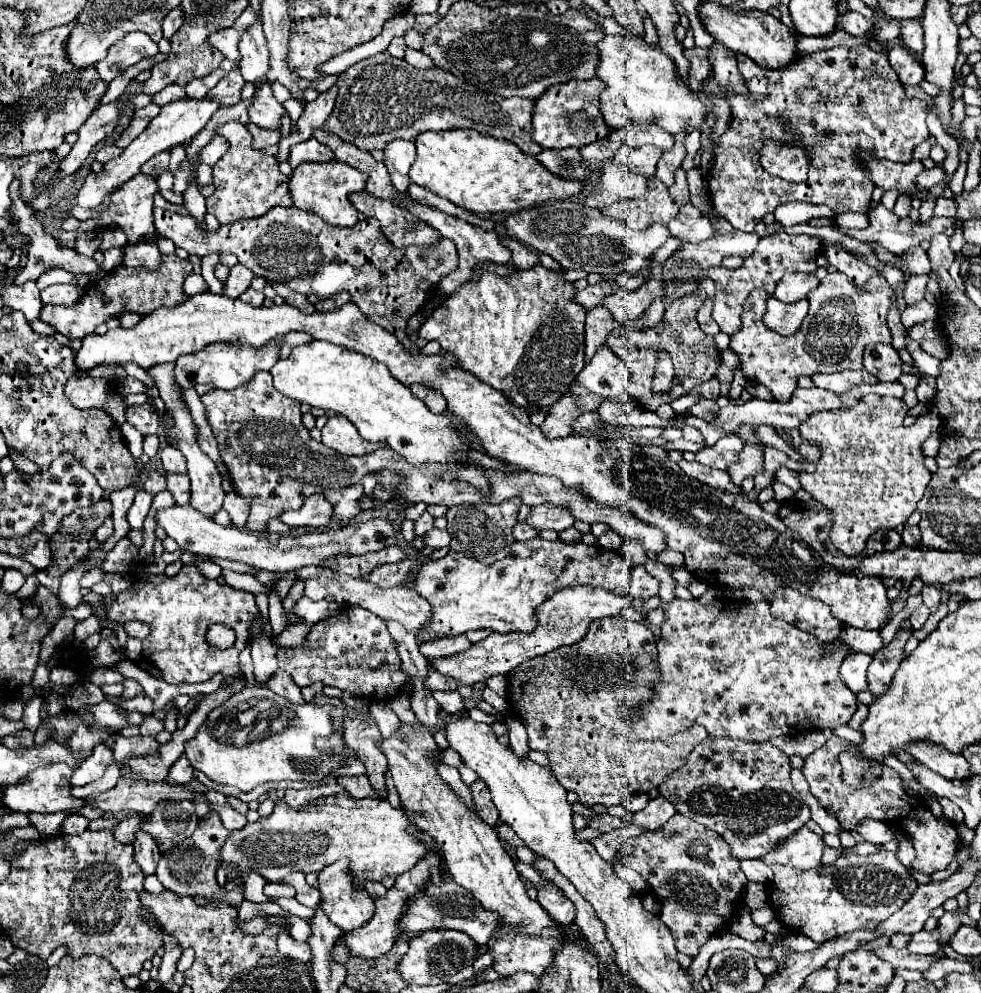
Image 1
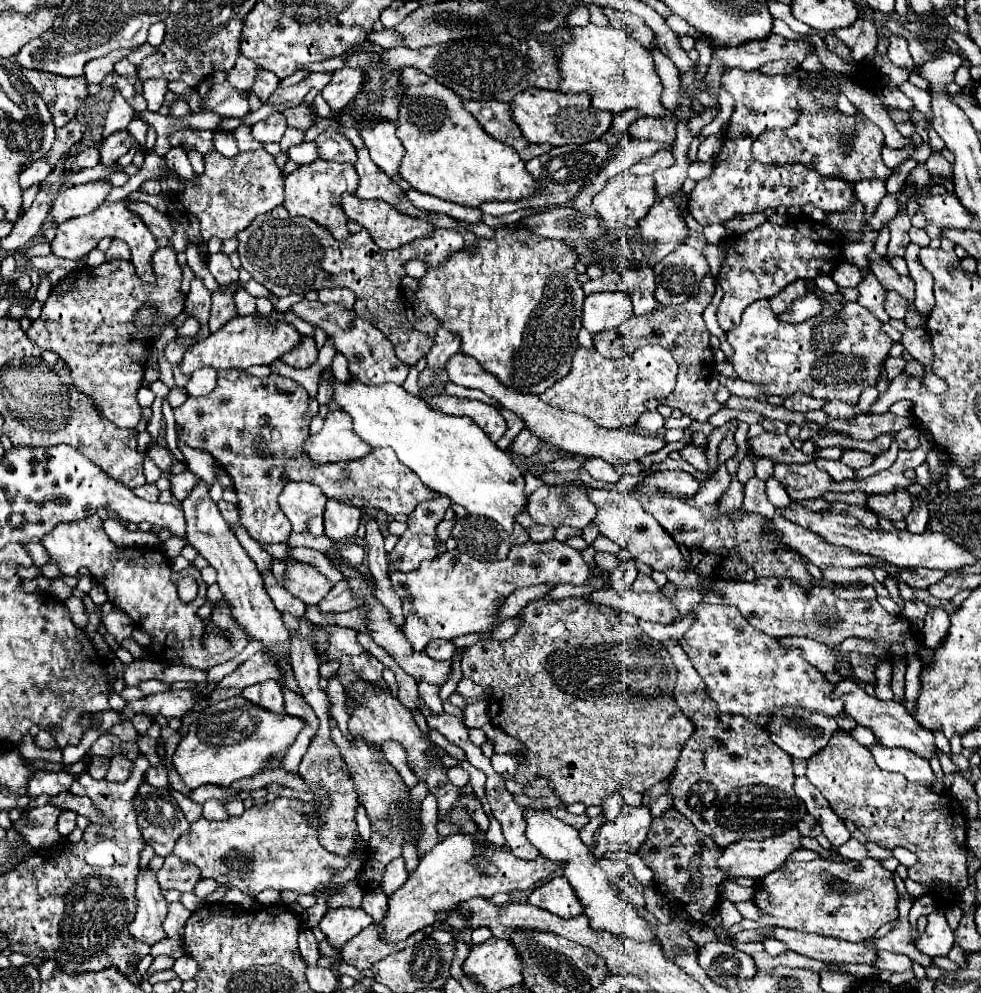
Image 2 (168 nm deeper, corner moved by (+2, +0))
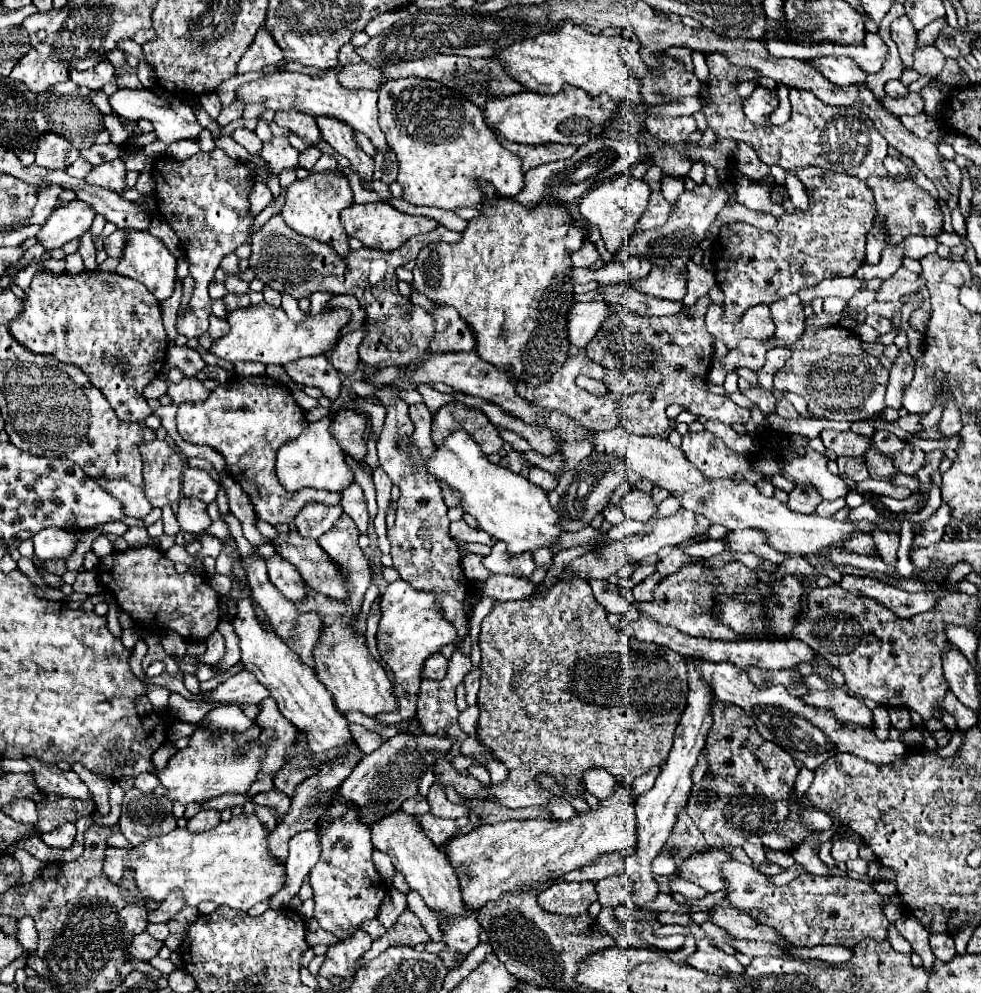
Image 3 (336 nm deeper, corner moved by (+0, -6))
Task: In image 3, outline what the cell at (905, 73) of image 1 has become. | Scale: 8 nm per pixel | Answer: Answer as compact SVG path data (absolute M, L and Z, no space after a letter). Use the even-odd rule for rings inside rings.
M902 15L892 21L890 25L892 41L898 45L904 69L912 69L912 53L916 51L916 29L910 25L910 21Z

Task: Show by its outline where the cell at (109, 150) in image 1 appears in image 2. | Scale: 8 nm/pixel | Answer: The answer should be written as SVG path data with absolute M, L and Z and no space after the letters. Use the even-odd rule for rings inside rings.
M88 147L84 151L80 151L78 155L70 157L66 161L66 169L70 169L72 165L78 165L78 167L96 167L100 163L100 151L96 147Z

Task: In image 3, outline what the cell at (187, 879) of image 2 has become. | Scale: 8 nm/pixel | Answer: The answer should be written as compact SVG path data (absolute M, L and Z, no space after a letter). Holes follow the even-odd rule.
M174 893L174 897L168 897L166 903L162 903L152 915L148 915L148 923L164 923L170 917L174 917L184 907L182 893Z

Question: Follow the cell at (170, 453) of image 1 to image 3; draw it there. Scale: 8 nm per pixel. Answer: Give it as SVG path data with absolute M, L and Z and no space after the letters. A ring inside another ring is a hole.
M164 439L144 441L138 447L144 461L144 495L158 509L176 505L180 497L184 457Z

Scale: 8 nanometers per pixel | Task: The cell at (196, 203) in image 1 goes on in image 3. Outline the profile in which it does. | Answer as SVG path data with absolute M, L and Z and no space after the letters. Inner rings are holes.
M118 87L116 93L112 93L110 97L110 105L112 109L124 117L124 119L130 119L130 121L138 121L138 119L148 119L152 125L154 125L154 131L156 131L156 141L146 145L144 147L144 153L152 159L164 155L166 151L166 145L170 145L172 141L180 141L180 139L190 139L190 137L196 137L202 127L196 119L194 109L188 107L186 101L176 101L176 103L166 103L164 99L160 99L158 95L154 95L152 91L148 89L140 89L140 91L132 91L132 89L122 89Z

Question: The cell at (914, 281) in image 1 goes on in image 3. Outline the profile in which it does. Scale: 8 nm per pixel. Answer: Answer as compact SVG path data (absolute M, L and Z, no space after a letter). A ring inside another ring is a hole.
M898 301L898 303L870 303L868 307L866 307L866 315L872 315L872 313L876 313L876 315L880 315L880 317L886 317L886 319L890 319L896 311L900 311L902 309L902 303Z

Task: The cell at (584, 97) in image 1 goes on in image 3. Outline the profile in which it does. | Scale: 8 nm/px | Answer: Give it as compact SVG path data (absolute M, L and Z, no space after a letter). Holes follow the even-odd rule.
M564 85L560 93L556 95L544 95L544 93L514 93L504 97L488 97L484 105L484 121L492 131L500 131L500 135L506 141L514 143L570 143L570 145L586 145L590 139L598 137L602 133L602 123L606 123L606 117L616 109L616 103L606 97L590 97L586 91L578 87Z

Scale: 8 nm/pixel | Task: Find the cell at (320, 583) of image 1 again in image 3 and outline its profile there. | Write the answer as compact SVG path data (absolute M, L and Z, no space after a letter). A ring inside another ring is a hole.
M272 555L270 559L266 559L268 565L268 577L270 583L290 601L302 601L302 597L306 597L306 583L302 581L300 573L294 569L294 565L290 565L286 559Z

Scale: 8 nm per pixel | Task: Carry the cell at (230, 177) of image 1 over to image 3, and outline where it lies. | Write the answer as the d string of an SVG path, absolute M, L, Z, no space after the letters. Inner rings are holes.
M222 149L196 153L186 161L154 161L152 175L156 181L158 211L182 241L190 265L188 269L195 281L192 299L188 301L184 315L176 319L176 333L186 335L188 339L200 337L206 333L208 317L212 313L208 283L214 279L220 261L248 239L248 231L252 227L252 219L248 217L248 193L254 183L250 181L250 171L246 165L238 165L238 161L230 159Z

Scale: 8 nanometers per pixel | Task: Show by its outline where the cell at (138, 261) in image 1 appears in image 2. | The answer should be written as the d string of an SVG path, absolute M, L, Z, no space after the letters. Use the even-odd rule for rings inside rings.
M114 239L110 249L106 251L106 261L116 261L116 259L124 259L124 261L130 261L130 251L128 251L128 245L124 241L118 241Z

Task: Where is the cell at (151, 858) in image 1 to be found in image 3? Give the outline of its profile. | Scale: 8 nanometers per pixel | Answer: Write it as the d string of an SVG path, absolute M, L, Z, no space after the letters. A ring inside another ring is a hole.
M148 933L136 935L130 943L130 949L128 949L130 961L150 961L152 957L158 955L160 947L162 947L162 941L152 939Z

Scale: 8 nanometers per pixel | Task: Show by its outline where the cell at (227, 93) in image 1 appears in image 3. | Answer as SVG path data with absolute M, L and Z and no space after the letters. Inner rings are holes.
M260 27L252 45L246 49L238 63L238 73L248 73L248 71L260 71L262 67L270 63L282 61L282 49L278 49L278 43L272 39L272 35Z

